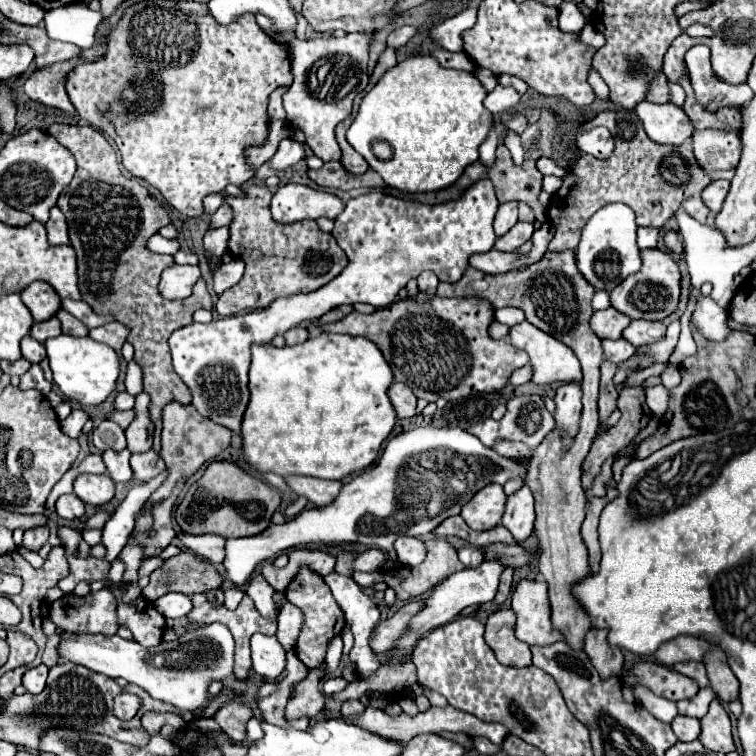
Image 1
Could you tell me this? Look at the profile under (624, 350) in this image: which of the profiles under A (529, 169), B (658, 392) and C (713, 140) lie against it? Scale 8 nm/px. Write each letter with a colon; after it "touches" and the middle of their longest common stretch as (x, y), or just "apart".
A: apart
B: apart
C: apart

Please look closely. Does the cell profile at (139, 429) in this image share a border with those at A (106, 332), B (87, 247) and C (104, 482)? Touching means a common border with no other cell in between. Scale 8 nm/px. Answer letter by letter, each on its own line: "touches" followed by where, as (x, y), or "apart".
A: apart
B: touches (150, 417)
C: apart

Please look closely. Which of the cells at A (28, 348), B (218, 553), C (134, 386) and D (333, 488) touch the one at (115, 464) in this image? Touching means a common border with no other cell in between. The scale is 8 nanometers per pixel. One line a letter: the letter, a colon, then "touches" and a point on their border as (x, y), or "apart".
A: apart
B: apart
C: apart
D: apart

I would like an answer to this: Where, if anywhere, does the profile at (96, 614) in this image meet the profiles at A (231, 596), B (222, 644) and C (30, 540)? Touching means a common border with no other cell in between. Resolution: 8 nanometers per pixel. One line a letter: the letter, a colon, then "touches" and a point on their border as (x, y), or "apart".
A: apart
B: touches (89, 632)
C: apart

